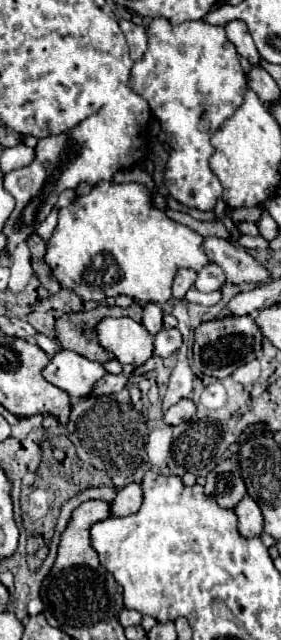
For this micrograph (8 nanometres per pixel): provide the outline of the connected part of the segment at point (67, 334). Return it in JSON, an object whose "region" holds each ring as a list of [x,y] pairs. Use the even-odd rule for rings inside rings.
{"region":[[[133,302],[129,308],[121,306],[99,306],[89,312],[75,312],[75,314],[65,314],[57,320],[55,330],[57,330],[57,340],[61,348],[73,350],[89,360],[95,362],[107,362],[111,360],[111,354],[99,344],[97,340],[97,324],[103,318],[109,316],[129,316],[141,322],[143,318],[143,306]]]}

